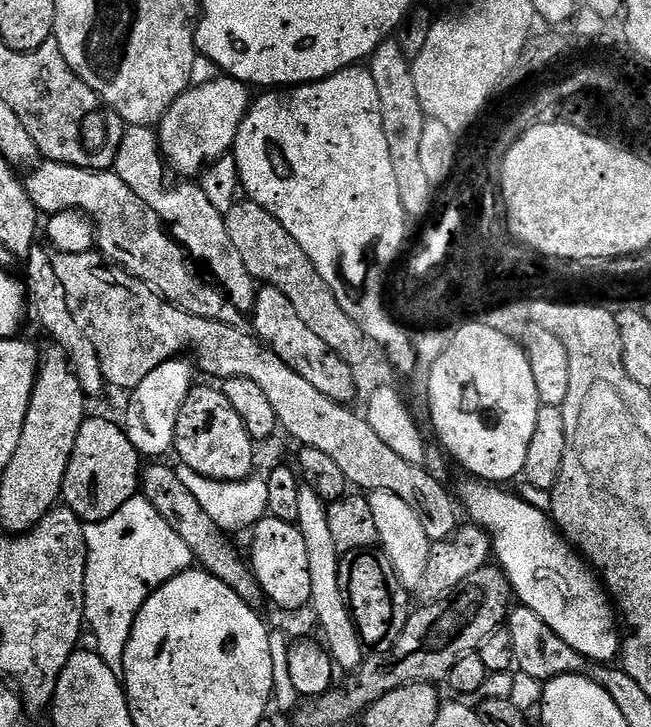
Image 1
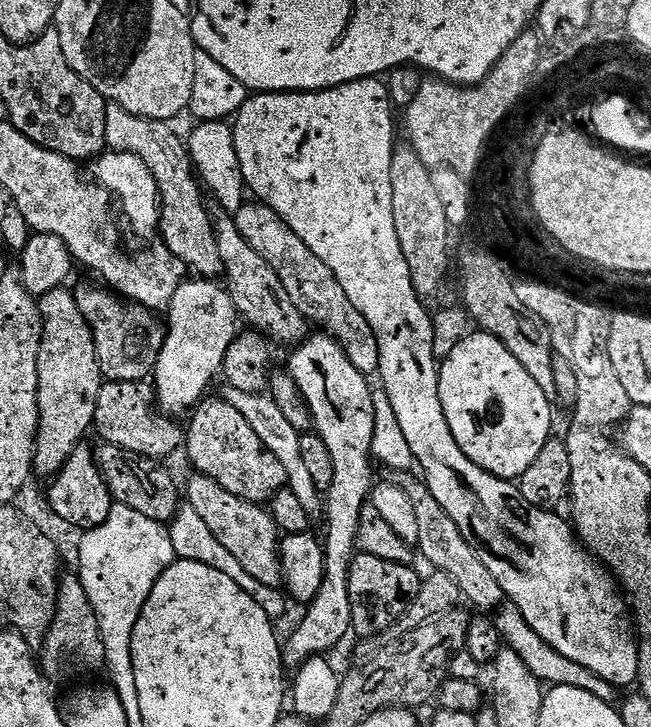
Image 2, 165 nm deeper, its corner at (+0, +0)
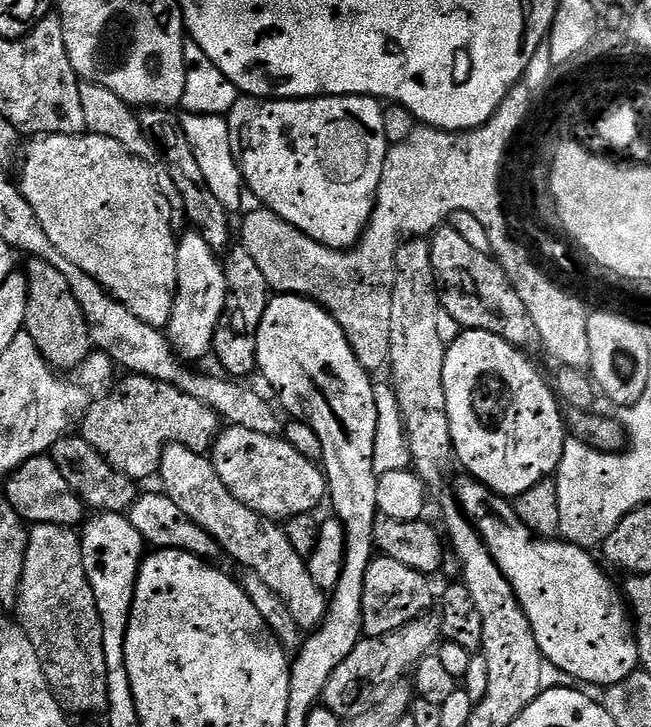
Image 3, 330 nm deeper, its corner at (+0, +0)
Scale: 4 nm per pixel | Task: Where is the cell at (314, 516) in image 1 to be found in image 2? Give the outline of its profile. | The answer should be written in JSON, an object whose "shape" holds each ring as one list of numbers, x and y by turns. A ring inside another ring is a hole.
{"shape":[[225,387,223,391,223,400,230,402,230,406,234,406,234,410,238,410,238,414,242,414,242,418,246,418,246,422,250,422,254,434,258,434,258,438,262,438,266,450,270,450,270,454,274,454,274,458,278,458,278,462,282,462,288,479,286,487,294,490,294,494,302,502,302,507,309,518,319,517,322,512,322,496,317,492,314,481,310,479,310,470,306,466,305,460,302,459,301,429,290,426,286,414,282,414,282,410,278,410,278,402,274,402,271,395,242,394,242,390,234,390,230,387]]}

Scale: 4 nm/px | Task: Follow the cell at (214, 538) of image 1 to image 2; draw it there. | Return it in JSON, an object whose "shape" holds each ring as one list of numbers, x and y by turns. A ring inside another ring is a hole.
{"shape":[[101,443,99,447,94,452,96,465,113,501,130,506,130,510,138,510,138,514,146,514,146,518,171,522,182,503,182,492,176,489,176,480,163,468,165,465,146,456,136,456,113,444]]}

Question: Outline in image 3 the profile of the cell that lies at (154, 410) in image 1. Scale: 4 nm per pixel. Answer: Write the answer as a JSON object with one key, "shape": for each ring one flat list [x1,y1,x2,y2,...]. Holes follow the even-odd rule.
{"shape":[[188,230,179,237,176,246,176,259,178,269,178,282,176,283,175,306,166,329,169,340,177,353,188,362,198,360,204,357,212,349,214,334,217,330,217,324,221,320,224,312,225,300,228,297,228,283,226,282,223,263,218,260,217,251,212,248,205,240,202,232,198,230]]}

